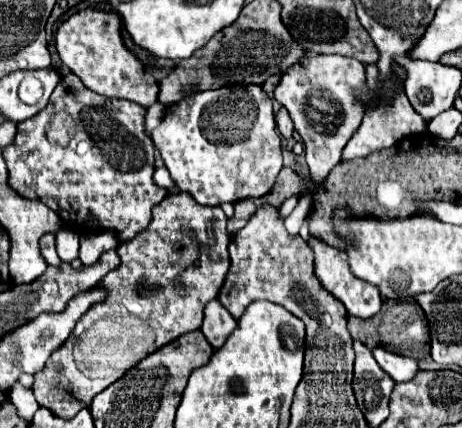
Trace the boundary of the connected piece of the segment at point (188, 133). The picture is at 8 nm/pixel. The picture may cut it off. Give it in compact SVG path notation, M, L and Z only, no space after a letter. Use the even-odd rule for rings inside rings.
M258 85L196 91L164 109L160 125L150 133L172 181L200 205L234 203L268 193L282 169L280 135L272 101Z

